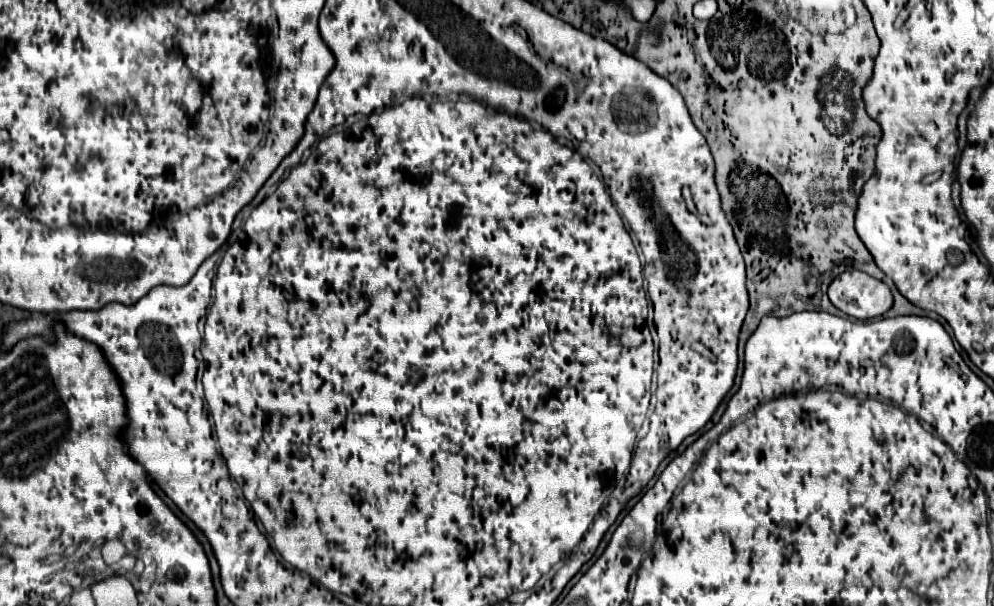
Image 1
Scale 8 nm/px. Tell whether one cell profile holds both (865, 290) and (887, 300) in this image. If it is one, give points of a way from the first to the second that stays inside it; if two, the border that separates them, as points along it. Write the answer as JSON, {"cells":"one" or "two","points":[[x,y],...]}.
{"cells":"one","points":[[873,299]]}

